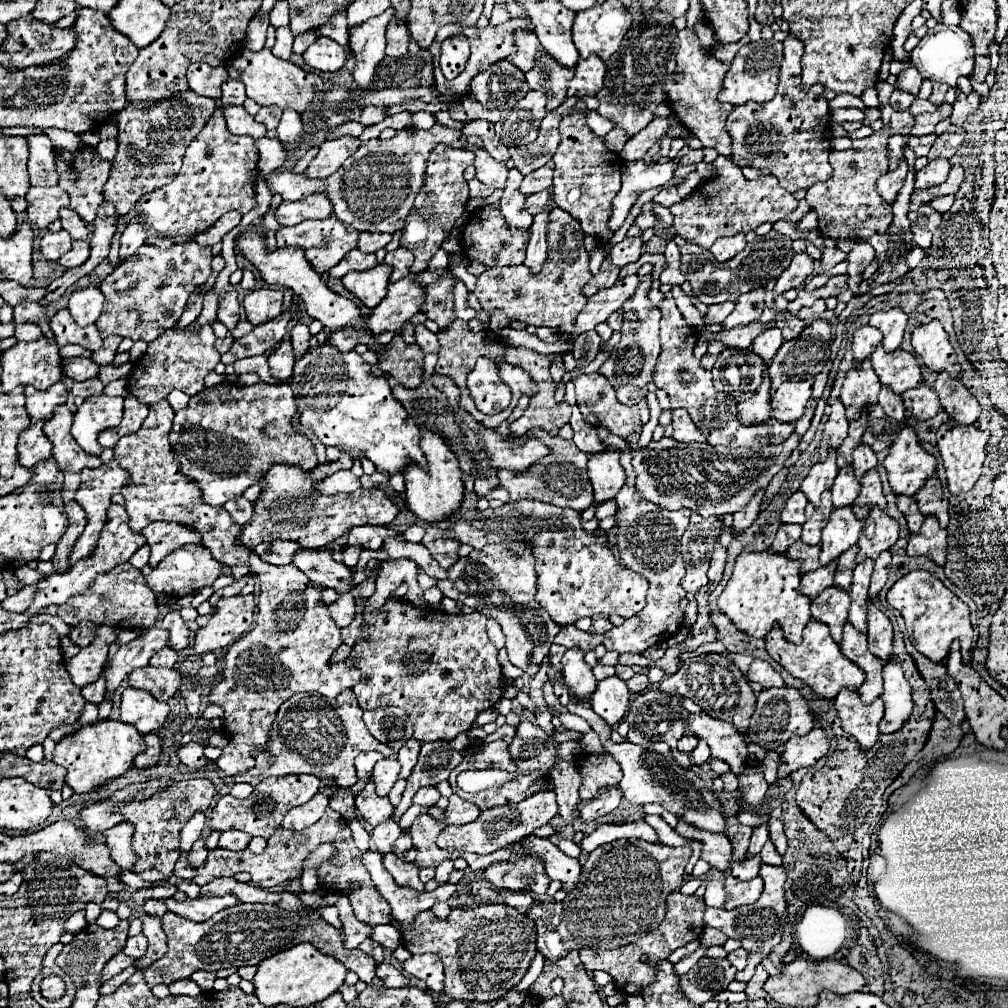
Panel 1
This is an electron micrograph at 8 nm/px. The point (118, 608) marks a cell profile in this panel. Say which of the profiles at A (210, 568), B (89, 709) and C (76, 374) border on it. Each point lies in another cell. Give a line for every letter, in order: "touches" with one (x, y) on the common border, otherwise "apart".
A: touches (149, 587)
B: apart
C: apart

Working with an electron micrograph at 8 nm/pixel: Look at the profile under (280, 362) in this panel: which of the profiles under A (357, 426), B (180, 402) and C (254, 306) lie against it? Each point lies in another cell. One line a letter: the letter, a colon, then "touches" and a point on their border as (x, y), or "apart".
A: touches (292, 369)
B: apart
C: apart

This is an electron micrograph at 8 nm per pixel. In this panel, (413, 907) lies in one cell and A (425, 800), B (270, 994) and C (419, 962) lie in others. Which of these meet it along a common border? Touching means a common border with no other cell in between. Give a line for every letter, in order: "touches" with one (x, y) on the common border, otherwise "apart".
A: apart
B: apart
C: apart

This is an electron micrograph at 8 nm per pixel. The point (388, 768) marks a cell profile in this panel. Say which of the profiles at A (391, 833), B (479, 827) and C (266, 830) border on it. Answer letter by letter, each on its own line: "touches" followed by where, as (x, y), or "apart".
A: apart
B: apart
C: apart

